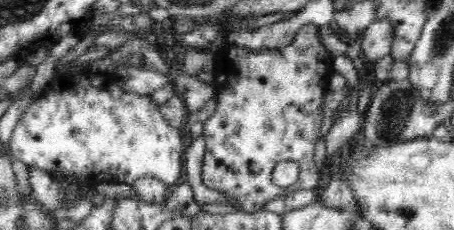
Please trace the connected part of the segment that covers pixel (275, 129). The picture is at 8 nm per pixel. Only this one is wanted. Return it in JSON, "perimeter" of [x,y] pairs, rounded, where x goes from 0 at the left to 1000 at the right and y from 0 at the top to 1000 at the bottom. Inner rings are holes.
{"perimeter":[[[672,104],[645,157],[637,200],[606,217],[557,217],[500,183],[471,252],[471,391],[478,452],[474,483],[449,530],[445,600],[454,661],[447,691],[445,787],[456,817],[507,852],[509,887],[524,913],[559,926],[579,913],[593,870],[637,852],[650,826],[681,826],[698,809],[705,748],[689,678],[694,635],[711,548],[711,426],[729,330],[736,243],[711,204],[700,117]],[[643,696],[659,717],[661,761],[652,796],[637,813],[615,813],[601,796],[597,761],[612,704]]]}

